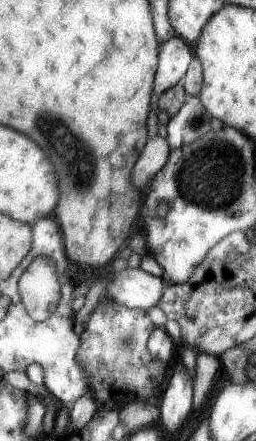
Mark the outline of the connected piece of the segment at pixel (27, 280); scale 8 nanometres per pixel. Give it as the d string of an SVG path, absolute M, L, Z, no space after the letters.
M37 257L20 276L18 291L26 313L34 321L47 320L57 310L61 300L61 283L55 261Z

